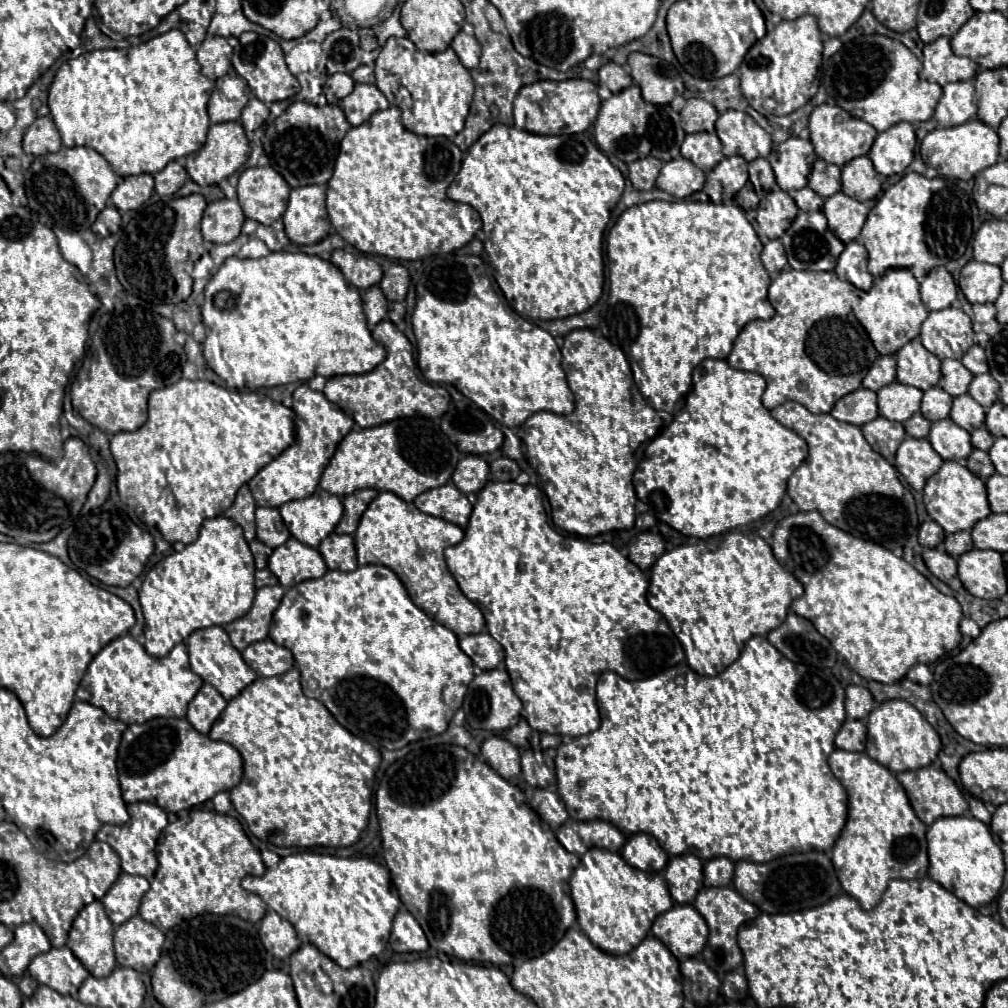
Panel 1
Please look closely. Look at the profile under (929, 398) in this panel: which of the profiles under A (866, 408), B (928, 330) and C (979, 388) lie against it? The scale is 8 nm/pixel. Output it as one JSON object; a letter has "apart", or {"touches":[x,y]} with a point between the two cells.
{"A":"apart","B":"apart","C":"apart"}

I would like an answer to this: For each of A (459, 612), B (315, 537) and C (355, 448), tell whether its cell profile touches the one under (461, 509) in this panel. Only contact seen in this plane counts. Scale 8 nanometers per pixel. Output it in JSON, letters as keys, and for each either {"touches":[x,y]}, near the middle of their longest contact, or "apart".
{"A":{"touches":[437,517]},"B":"apart","C":{"touches":[430,489]}}

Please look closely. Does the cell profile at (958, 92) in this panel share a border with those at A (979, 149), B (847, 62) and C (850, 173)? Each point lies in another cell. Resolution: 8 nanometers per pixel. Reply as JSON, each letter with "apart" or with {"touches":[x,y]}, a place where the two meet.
{"A":{"touches":[957,125]},"B":{"touches":[938,102]},"C":"apart"}

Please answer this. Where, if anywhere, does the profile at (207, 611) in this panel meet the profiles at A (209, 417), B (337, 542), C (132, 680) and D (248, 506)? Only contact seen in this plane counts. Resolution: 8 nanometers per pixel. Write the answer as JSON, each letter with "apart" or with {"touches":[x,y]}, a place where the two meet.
{"A":{"touches":[201,527]},"B":"apart","C":{"touches":[163,655]},"D":{"touches":[238,525]}}

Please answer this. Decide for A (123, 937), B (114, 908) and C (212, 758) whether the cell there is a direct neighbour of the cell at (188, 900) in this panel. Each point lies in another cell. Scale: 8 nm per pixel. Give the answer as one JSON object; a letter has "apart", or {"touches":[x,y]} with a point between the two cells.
{"A":{"touches":[151,923]},"B":{"touches":[142,897]},"C":{"touches":[191,808]}}

